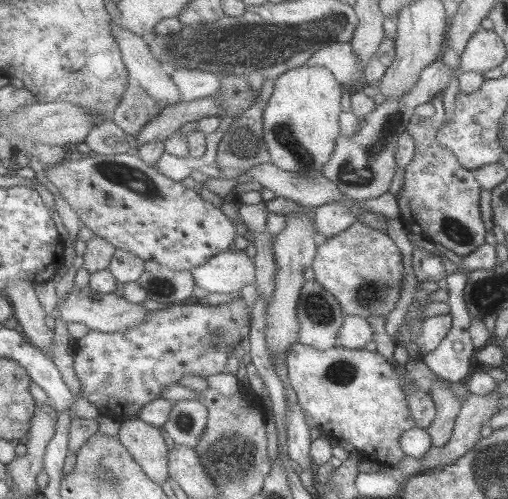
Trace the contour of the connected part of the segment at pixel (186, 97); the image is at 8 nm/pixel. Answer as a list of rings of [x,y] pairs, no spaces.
[[[182,67],[173,76],[182,91],[183,102],[194,102],[218,95],[224,88],[220,75],[204,70]]]

